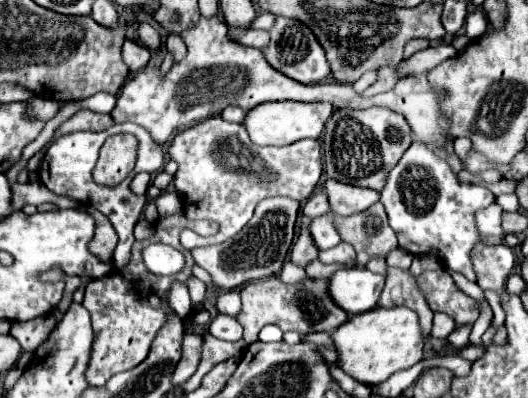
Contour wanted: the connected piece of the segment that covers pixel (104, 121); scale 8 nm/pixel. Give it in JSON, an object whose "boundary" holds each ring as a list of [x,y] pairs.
{"boundary":[[[79,110],[75,112],[69,120],[65,120],[57,130],[55,130],[55,136],[49,140],[48,144],[44,146],[42,152],[45,153],[57,138],[65,136],[65,134],[71,134],[71,132],[77,132],[77,130],[91,130],[91,132],[103,132],[107,130],[109,126],[113,126],[113,118],[109,114],[99,114],[99,112],[93,112],[93,110]]]}

